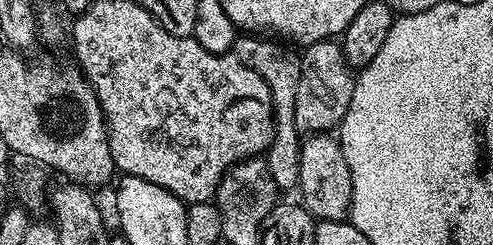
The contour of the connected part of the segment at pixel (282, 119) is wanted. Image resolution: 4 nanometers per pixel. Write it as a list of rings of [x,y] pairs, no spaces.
[[[242,35],[235,41],[233,56],[239,57],[245,65],[252,67],[268,83],[270,93],[276,106],[276,132],[274,140],[267,147],[264,160],[268,171],[274,177],[274,184],[279,190],[293,190],[300,175],[300,150],[302,141],[294,122],[294,104],[296,103],[296,87],[300,87],[301,56],[289,44],[278,39],[267,39],[262,35]]]

